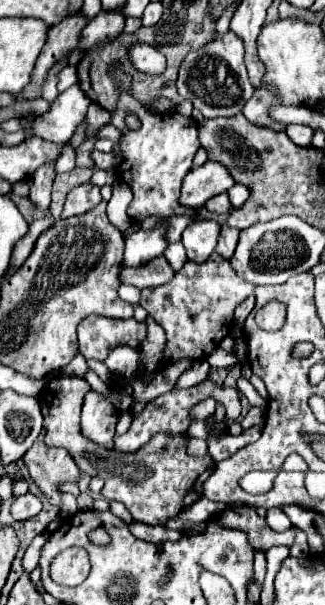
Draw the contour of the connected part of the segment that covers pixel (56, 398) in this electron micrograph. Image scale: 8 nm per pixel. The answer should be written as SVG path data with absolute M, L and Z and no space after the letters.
M58 375L46 383L46 387L38 395L44 415L46 445L64 447L78 463L78 467L90 477L102 475L104 479L102 495L108 501L124 503L132 517L140 523L164 525L170 517L178 515L180 511L184 511L202 497L202 485L214 473L216 463L210 459L208 453L202 457L188 455L186 451L186 445L190 441L188 431L184 431L182 435L158 433L142 449L134 453L122 453L114 449L102 451L98 443L86 439L80 431L80 409L84 395L88 391L90 391L88 381L80 377Z

